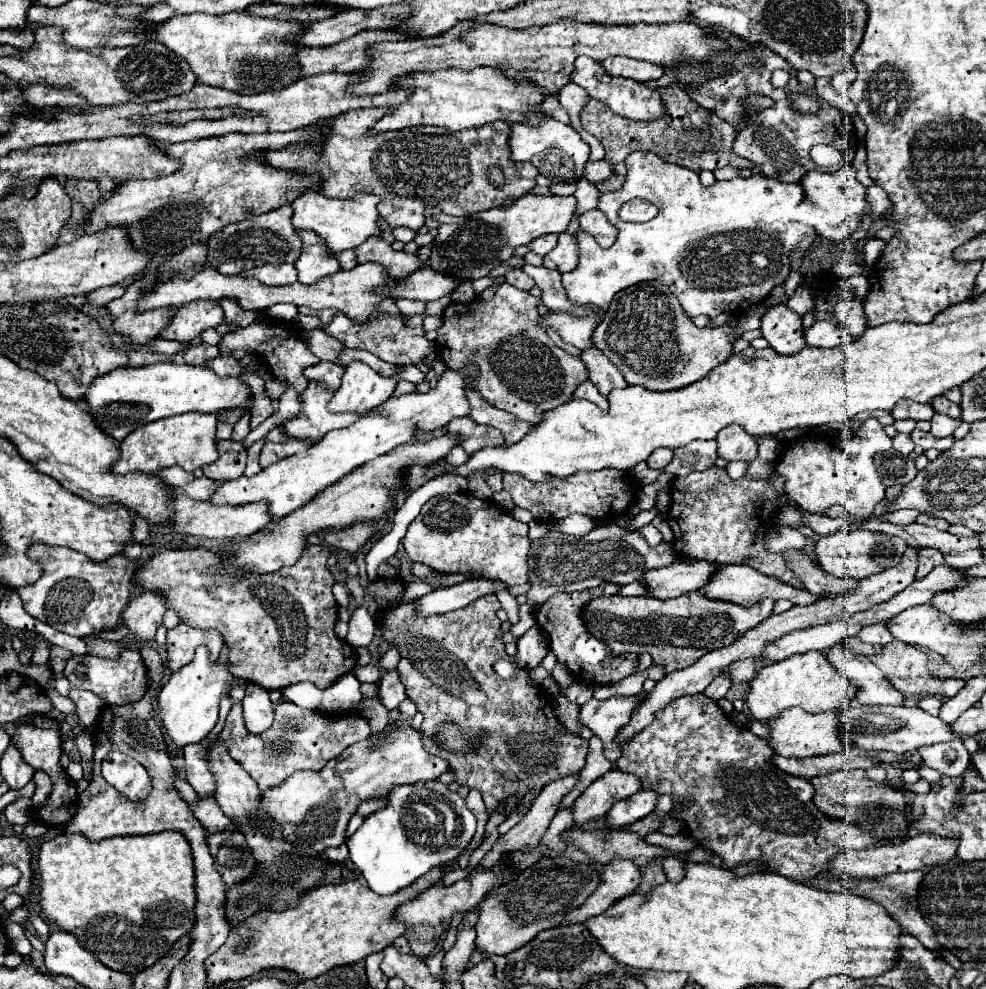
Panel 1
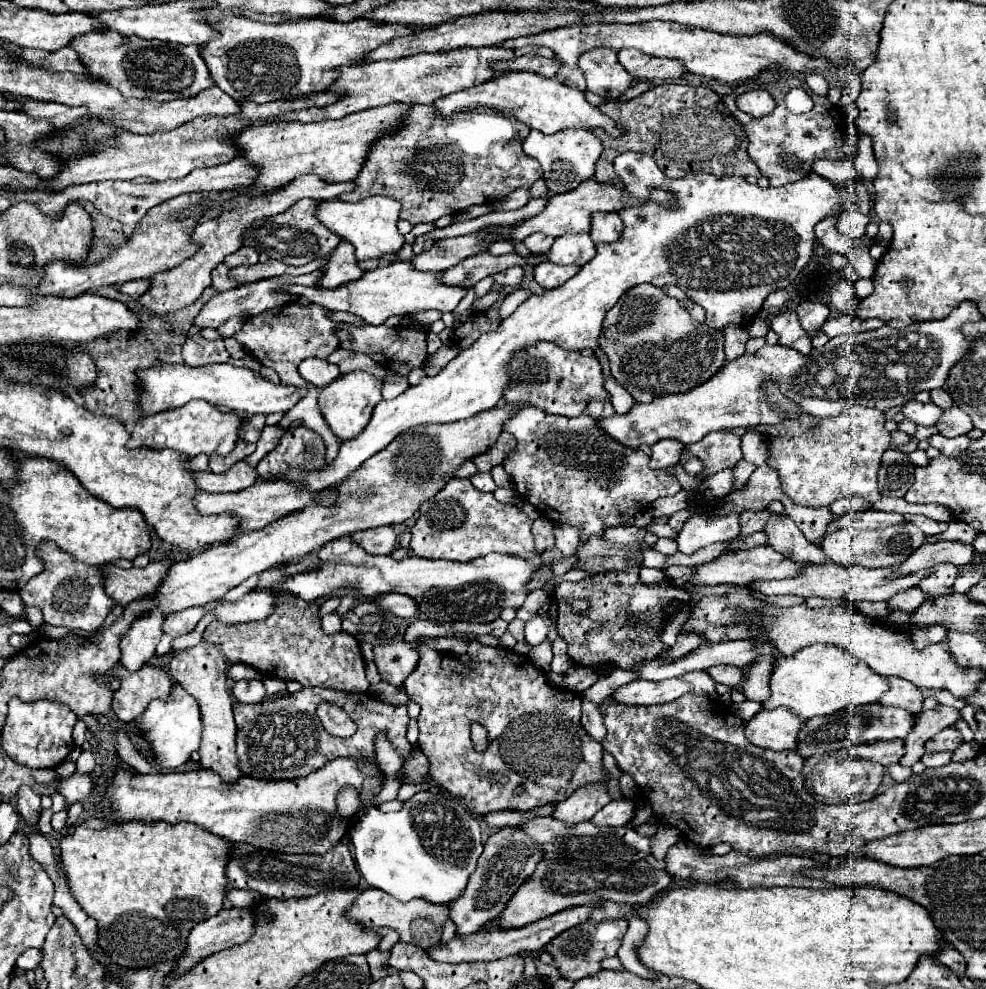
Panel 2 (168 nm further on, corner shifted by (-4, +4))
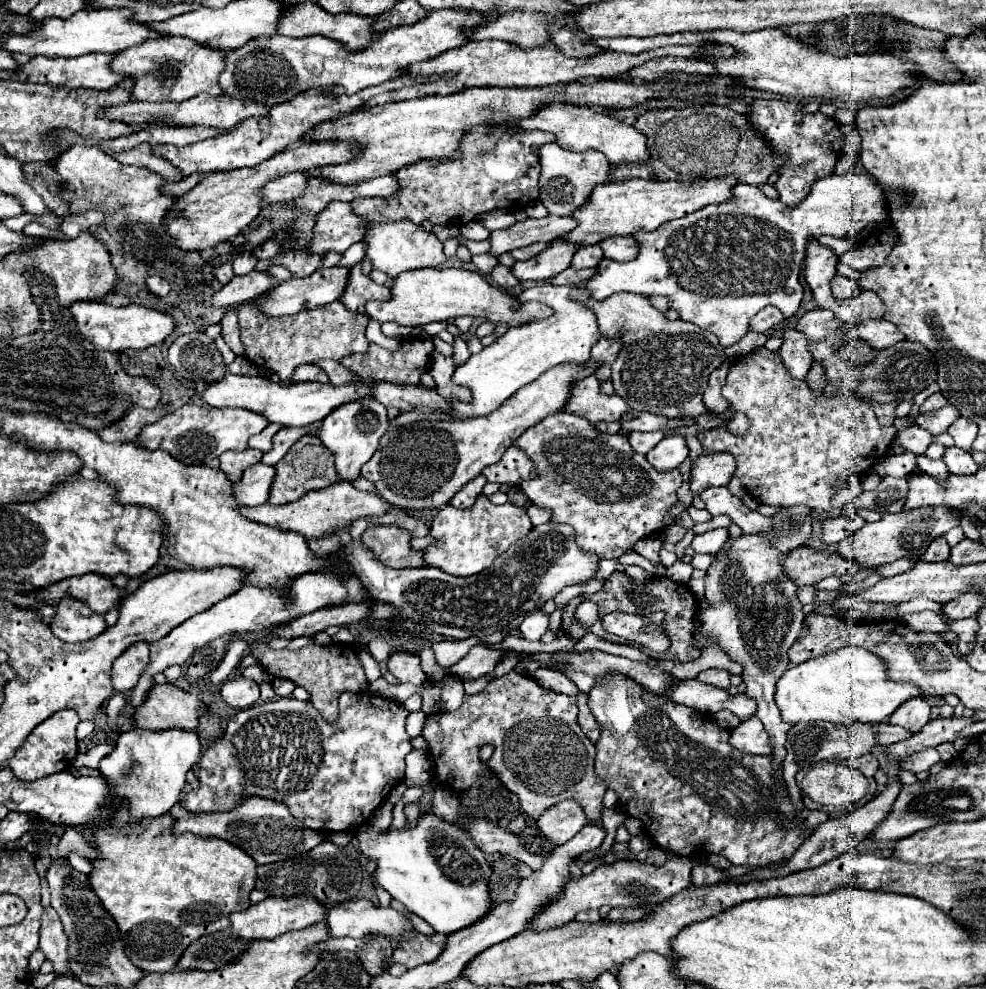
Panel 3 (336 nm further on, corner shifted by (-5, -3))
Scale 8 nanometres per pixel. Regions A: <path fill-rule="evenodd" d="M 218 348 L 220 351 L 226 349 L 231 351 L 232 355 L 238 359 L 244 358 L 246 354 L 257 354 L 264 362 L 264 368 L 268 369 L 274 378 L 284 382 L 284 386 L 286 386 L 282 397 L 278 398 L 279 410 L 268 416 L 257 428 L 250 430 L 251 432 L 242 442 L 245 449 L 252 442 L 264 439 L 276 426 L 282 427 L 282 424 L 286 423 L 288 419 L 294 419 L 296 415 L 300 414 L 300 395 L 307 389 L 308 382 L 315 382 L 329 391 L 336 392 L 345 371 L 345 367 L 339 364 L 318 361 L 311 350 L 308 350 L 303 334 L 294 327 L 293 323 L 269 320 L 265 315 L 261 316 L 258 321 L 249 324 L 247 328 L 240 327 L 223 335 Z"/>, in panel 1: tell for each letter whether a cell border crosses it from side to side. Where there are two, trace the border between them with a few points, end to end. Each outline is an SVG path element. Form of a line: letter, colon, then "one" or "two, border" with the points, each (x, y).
A: two, border (318, 362), (310, 365), (302, 373), (308, 381)

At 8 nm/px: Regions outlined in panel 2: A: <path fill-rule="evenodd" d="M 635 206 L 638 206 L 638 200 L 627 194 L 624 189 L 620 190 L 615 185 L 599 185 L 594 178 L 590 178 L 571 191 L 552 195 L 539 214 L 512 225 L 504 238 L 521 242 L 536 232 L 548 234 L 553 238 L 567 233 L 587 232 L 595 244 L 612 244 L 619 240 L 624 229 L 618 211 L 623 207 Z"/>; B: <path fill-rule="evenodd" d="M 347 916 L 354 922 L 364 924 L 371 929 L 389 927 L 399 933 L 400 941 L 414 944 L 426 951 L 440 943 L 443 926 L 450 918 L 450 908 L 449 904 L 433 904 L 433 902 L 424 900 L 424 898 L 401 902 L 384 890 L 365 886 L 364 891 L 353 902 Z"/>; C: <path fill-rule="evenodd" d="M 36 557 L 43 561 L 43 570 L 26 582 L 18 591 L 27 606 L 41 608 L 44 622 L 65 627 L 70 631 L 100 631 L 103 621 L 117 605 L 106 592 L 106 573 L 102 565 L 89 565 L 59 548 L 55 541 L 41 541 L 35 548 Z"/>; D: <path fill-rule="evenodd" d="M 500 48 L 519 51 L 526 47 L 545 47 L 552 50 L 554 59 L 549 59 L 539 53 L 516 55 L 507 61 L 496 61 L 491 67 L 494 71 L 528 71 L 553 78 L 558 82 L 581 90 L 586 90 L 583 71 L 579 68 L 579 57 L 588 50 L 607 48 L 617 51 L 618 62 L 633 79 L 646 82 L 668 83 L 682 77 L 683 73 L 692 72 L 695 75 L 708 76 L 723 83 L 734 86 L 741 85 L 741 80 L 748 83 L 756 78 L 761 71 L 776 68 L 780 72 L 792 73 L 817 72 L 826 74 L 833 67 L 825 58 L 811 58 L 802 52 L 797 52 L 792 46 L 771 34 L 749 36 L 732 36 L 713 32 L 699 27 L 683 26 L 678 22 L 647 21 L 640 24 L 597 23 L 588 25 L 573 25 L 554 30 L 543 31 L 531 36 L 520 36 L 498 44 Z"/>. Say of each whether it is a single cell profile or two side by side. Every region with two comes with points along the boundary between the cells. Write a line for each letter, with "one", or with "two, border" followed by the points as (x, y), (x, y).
A: two, border (617, 212), (597, 210), (590, 217), (590, 232)
B: one
C: one
D: two, border (617, 51), (624, 48), (634, 48), (651, 56), (675, 59), (686, 70)

